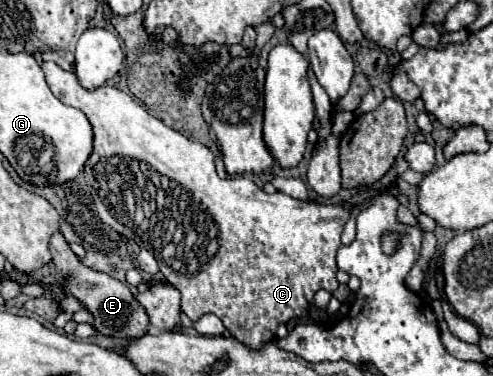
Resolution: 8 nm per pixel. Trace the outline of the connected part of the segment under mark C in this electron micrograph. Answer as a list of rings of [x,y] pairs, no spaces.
[[[43,62],[43,72],[47,78],[47,84],[51,88],[51,92],[67,106],[79,108],[81,112],[85,112],[85,116],[89,118],[91,126],[93,126],[93,136],[95,136],[95,146],[91,152],[91,158],[85,164],[83,176],[85,182],[91,190],[91,196],[95,200],[95,210],[97,216],[101,218],[101,222],[105,222],[107,226],[111,226],[113,230],[117,230],[119,234],[123,234],[125,238],[133,240],[135,244],[139,244],[141,248],[149,250],[157,262],[159,262],[159,270],[165,276],[165,280],[169,284],[173,284],[179,292],[181,292],[181,310],[195,322],[199,320],[205,312],[211,312],[215,316],[221,318],[221,322],[225,324],[225,328],[231,332],[233,338],[237,338],[241,344],[257,350],[263,344],[271,342],[275,338],[277,332],[277,324],[287,324],[293,318],[301,318],[307,314],[309,304],[313,302],[313,296],[319,288],[325,288],[329,292],[337,290],[337,280],[335,280],[335,272],[337,272],[337,264],[335,264],[335,254],[341,246],[341,232],[343,226],[349,218],[349,210],[345,210],[339,204],[319,204],[319,202],[301,202],[295,200],[283,192],[275,192],[275,194],[267,194],[263,188],[255,186],[255,182],[247,176],[233,176],[233,178],[225,178],[221,180],[215,172],[215,162],[213,162],[213,154],[207,146],[199,144],[199,142],[191,142],[185,136],[181,136],[179,132],[175,132],[173,128],[165,126],[161,120],[153,118],[141,104],[137,104],[127,92],[115,88],[115,86],[99,86],[97,90],[85,90],[79,84],[79,78],[73,70],[63,70],[61,66],[57,66],[55,62]]]

